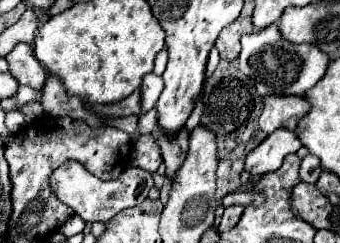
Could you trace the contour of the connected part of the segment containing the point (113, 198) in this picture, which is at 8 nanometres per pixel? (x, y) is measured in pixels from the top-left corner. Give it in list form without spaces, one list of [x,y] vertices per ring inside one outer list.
[[[75,160],[65,162],[63,166],[59,166],[51,178],[49,178],[49,186],[51,192],[69,208],[75,210],[77,216],[81,216],[85,222],[109,222],[115,214],[119,214],[125,208],[137,206],[141,204],[151,186],[153,186],[153,176],[147,174],[147,170],[139,170],[139,168],[127,168],[123,170],[123,174],[119,174],[115,180],[99,180],[93,174],[87,172],[87,168]]]

